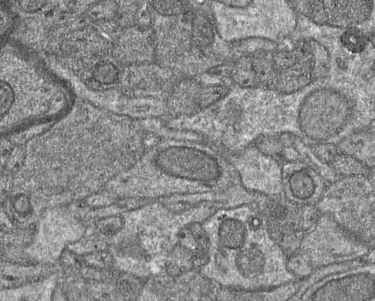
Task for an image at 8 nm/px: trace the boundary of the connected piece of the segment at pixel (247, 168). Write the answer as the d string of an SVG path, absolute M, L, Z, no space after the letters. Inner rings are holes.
M255 145L236 154L225 152L224 156L236 169L240 183L246 189L268 197L284 195L282 165Z

